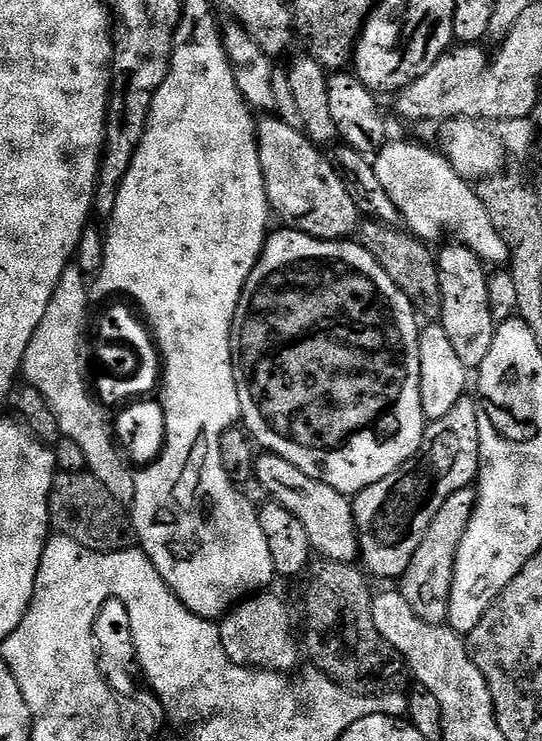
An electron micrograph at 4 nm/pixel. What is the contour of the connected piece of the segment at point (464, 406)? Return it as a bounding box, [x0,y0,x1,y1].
[352,394,481,581]

